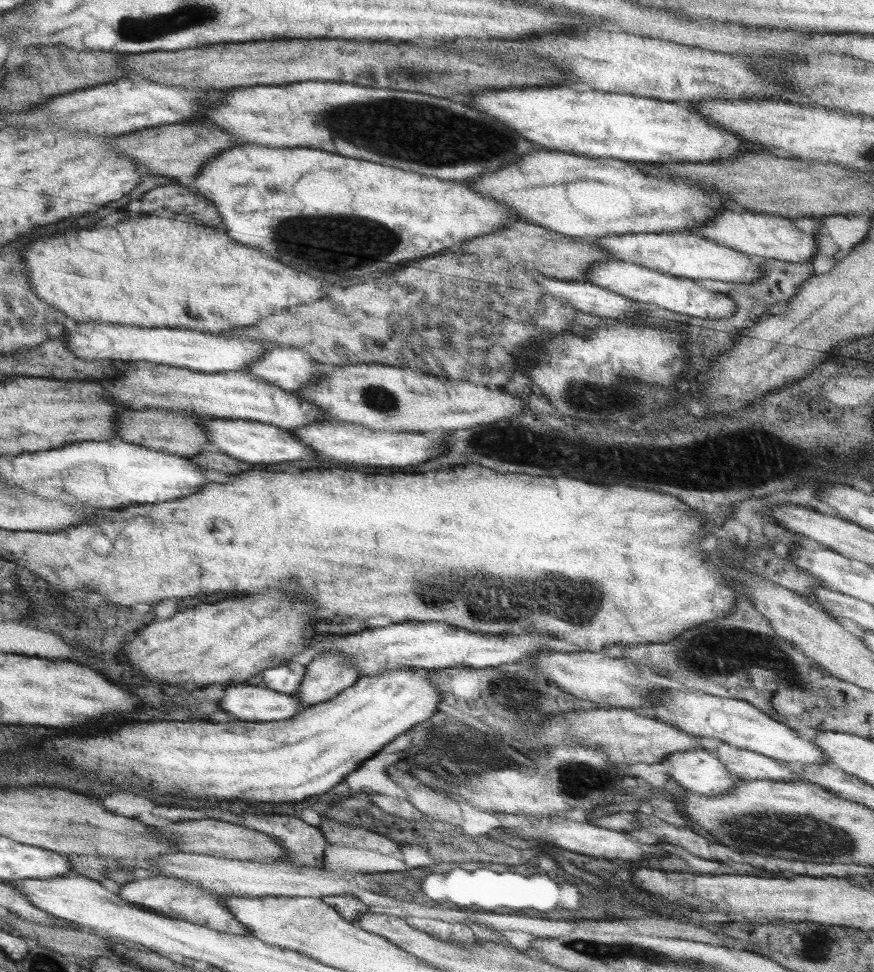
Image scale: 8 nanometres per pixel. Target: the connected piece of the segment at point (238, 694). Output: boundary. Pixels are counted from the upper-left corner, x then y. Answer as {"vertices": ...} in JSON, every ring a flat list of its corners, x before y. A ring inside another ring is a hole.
{"vertices":[[234,686,220,698,220,710,240,720,265,723,288,720,302,712,302,701,298,695,276,692,260,686]]}

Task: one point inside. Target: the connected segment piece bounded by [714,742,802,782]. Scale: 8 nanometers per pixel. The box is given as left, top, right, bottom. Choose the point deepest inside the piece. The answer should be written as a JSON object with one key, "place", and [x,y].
{"place":[744,763]}

